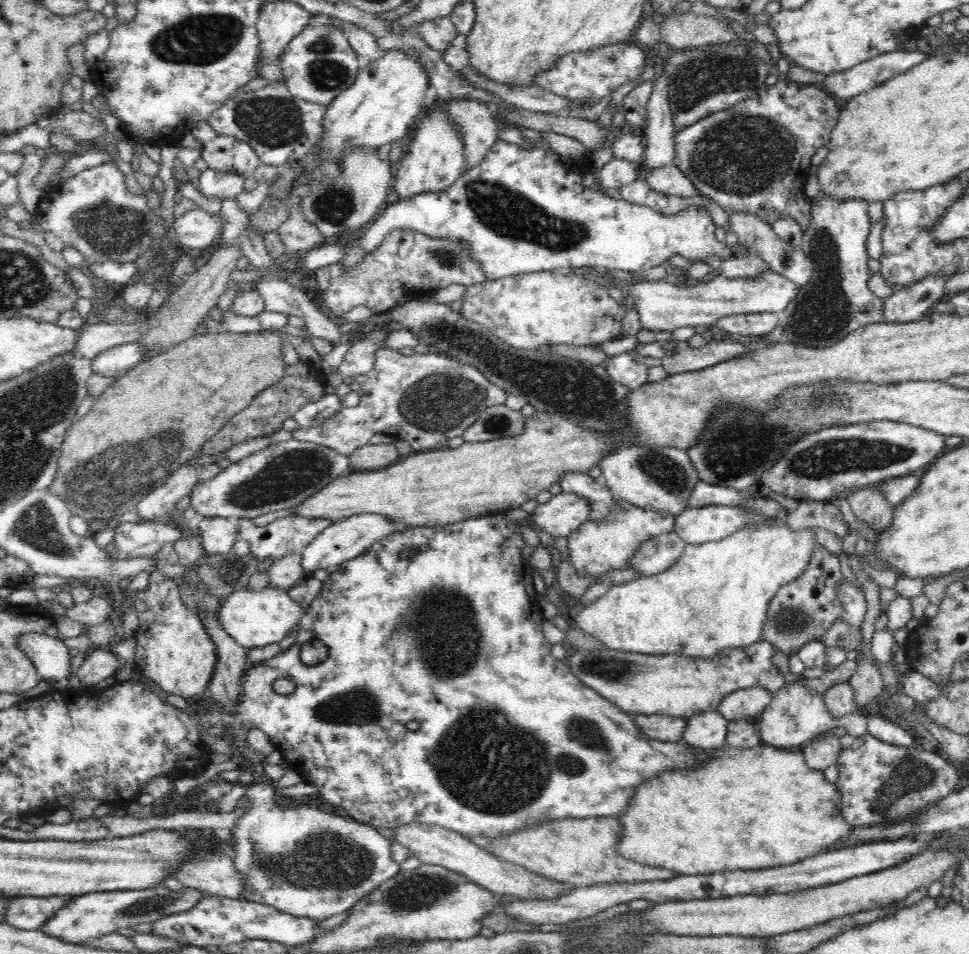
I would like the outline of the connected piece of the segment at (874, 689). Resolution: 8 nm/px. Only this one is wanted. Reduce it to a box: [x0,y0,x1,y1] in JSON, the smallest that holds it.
[849,654,884,710]

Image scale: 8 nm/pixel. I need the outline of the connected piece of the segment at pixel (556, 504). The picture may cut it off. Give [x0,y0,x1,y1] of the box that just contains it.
[532,492,591,539]

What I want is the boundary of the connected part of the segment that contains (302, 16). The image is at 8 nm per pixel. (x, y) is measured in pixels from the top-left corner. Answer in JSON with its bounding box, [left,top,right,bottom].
[257,1,312,67]

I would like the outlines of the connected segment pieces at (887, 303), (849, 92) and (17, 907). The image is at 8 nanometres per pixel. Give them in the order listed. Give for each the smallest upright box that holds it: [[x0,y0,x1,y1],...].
[[883,275,951,323],[820,49,930,101],[6,896,72,930]]

